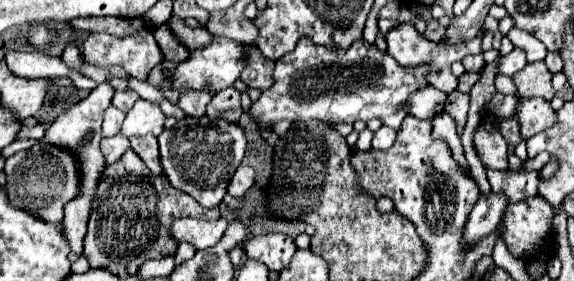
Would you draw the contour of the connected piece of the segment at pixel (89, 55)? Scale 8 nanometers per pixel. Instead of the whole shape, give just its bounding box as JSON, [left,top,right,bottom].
[81,30,163,80]

